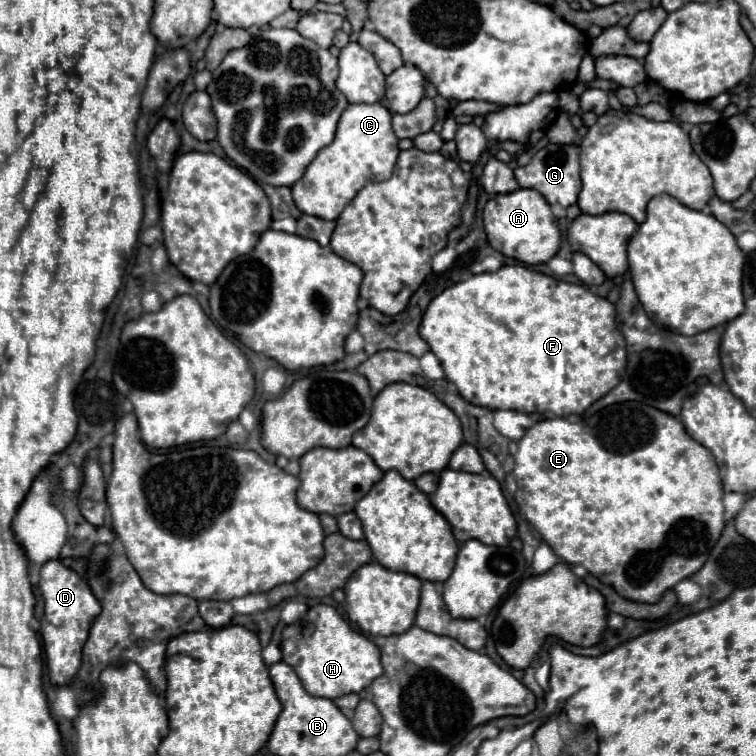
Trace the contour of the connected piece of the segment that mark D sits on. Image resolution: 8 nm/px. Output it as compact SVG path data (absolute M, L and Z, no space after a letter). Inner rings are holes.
M50 560L40 568L38 588L44 596L44 616L40 620L40 634L44 642L48 678L54 686L66 686L78 672L82 660L82 646L88 638L92 620L100 614L100 604L90 586L70 568L58 560Z

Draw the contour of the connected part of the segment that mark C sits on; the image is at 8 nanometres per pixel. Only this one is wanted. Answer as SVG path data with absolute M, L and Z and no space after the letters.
M380 102L350 104L340 116L334 142L316 154L304 176L292 186L292 196L298 210L324 220L336 220L358 190L374 180L388 180L400 154L398 138L390 120L392 114Z

